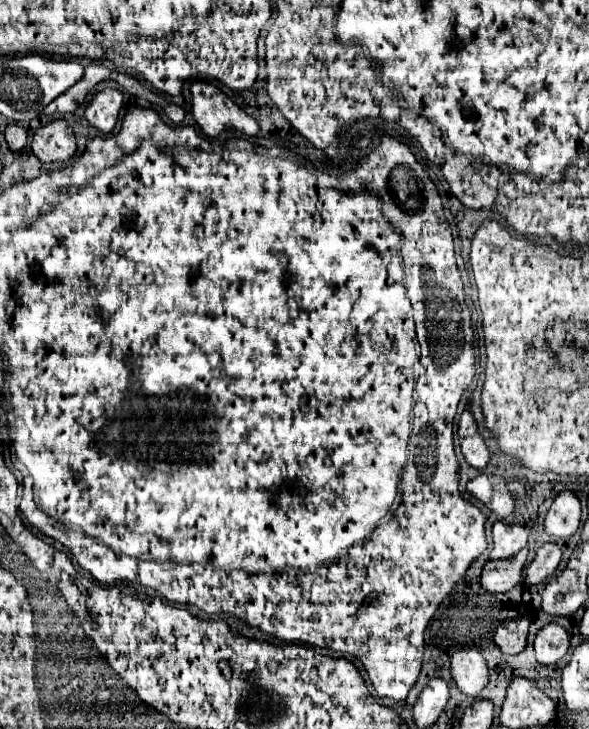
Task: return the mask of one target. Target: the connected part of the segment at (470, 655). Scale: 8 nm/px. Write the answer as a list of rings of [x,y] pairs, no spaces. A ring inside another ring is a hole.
[[[476,648],[458,650],[450,660],[454,686],[466,696],[478,696],[488,684],[488,666]]]

